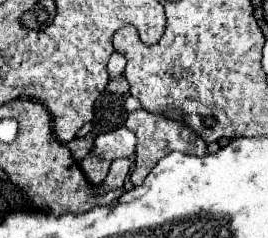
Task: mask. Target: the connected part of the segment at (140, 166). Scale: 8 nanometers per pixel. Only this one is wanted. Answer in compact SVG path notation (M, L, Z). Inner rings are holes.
M137 109L137 111L129 113L125 125L127 125L127 129L131 129L131 131L137 135L137 139L139 139L137 151L135 151L137 161L135 161L135 169L133 169L133 173L131 173L131 183L133 183L135 187L145 181L145 177L149 175L149 171L155 167L155 163L157 163L159 159L163 159L165 155L169 155L169 153L173 153L173 151L181 151L181 153L187 153L187 155L207 155L207 143L205 143L199 135L195 135L191 129L183 127L183 125L177 123L177 121L171 121L171 119L159 117L159 115L155 115L155 113L149 113L149 111L145 111L145 109Z

